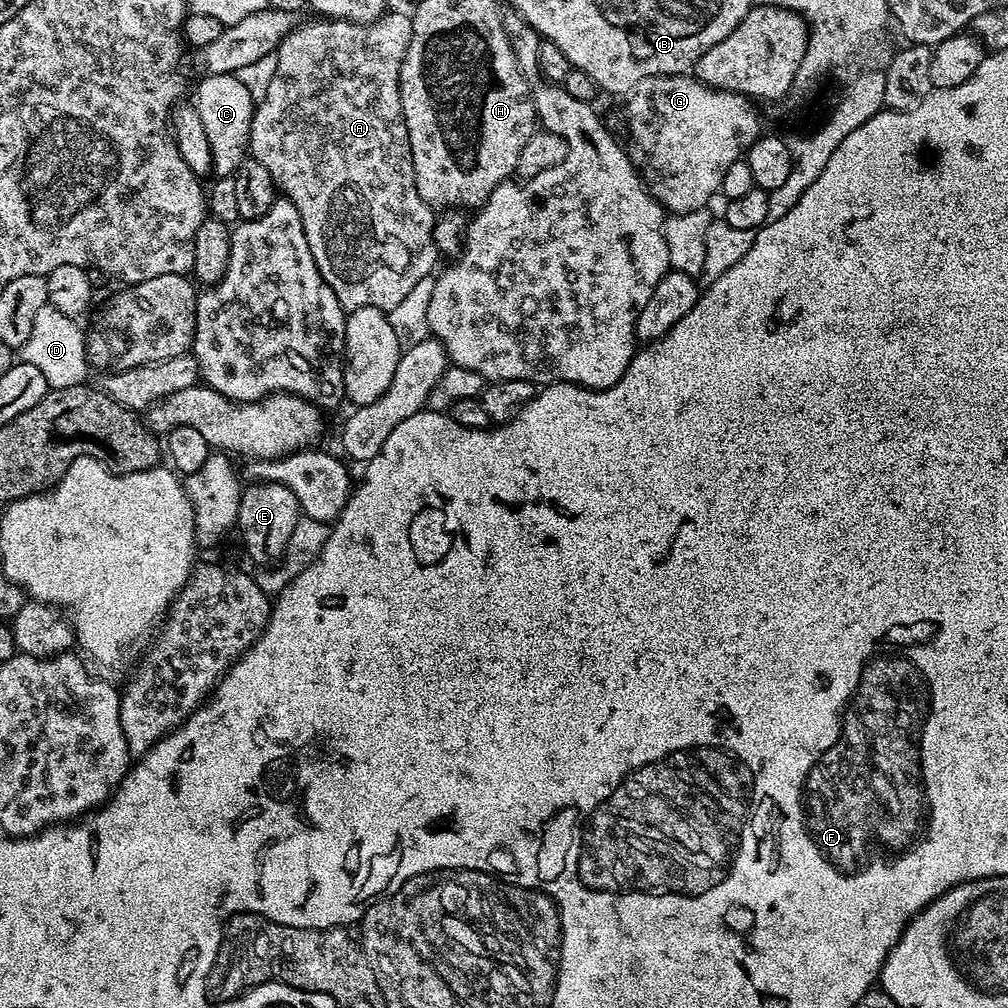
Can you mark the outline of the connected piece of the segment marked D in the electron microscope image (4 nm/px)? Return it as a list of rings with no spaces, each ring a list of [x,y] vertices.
[[[49,303],[44,304],[34,316],[30,338],[19,349],[18,354],[23,363],[41,371],[49,389],[69,389],[70,386],[81,384],[87,379],[85,376],[90,365],[87,359],[86,332],[79,324],[75,317],[62,314]]]

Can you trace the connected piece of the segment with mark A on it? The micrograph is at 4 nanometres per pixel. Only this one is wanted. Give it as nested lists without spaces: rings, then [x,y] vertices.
[[[385,11],[384,15],[372,24],[351,24],[348,20],[316,18],[313,24],[301,23],[293,28],[278,45],[275,51],[277,69],[267,87],[266,96],[255,105],[250,126],[248,146],[251,159],[262,162],[266,170],[270,170],[272,181],[277,189],[294,206],[298,206],[298,214],[302,218],[302,230],[306,230],[306,242],[310,242],[310,254],[314,254],[314,262],[322,274],[322,278],[334,290],[338,302],[345,310],[374,306],[389,310],[398,306],[406,294],[427,276],[433,275],[432,267],[436,264],[438,253],[434,242],[434,226],[437,217],[433,208],[418,194],[418,186],[414,182],[414,162],[410,134],[406,130],[406,122],[402,114],[402,98],[400,97],[400,71],[406,50],[410,46],[412,18],[406,11]]]

